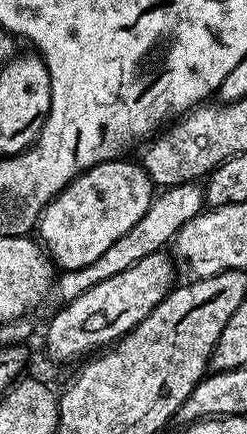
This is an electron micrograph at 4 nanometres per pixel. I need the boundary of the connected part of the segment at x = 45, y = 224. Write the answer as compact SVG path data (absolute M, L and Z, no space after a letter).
M129 160L104 162L95 164L90 170L84 170L78 178L72 178L51 199L47 208L41 213L41 219L37 221L35 227L36 233L41 233L40 245L62 271L87 268L87 264L99 260L99 256L103 256L103 252L107 252L107 248L111 248L111 244L115 244L119 236L127 236L127 232L131 232L131 228L139 224L143 212L147 212L147 208L153 202L155 187L144 165L137 163L136 166L133 162L125 161Z

